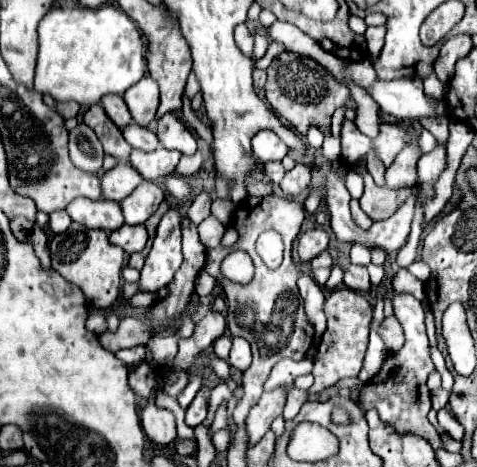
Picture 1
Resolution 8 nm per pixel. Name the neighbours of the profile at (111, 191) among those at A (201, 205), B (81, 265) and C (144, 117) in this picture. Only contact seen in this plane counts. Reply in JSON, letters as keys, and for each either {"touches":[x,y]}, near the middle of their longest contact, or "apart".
{"A":"apart","B":"apart","C":"apart"}

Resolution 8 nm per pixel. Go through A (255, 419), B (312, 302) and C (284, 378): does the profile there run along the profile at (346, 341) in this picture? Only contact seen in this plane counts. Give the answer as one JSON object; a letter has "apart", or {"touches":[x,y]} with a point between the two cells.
{"A":{"touches":[285,402]},"B":{"touches":[325,315]},"C":{"touches":[313,366]}}

